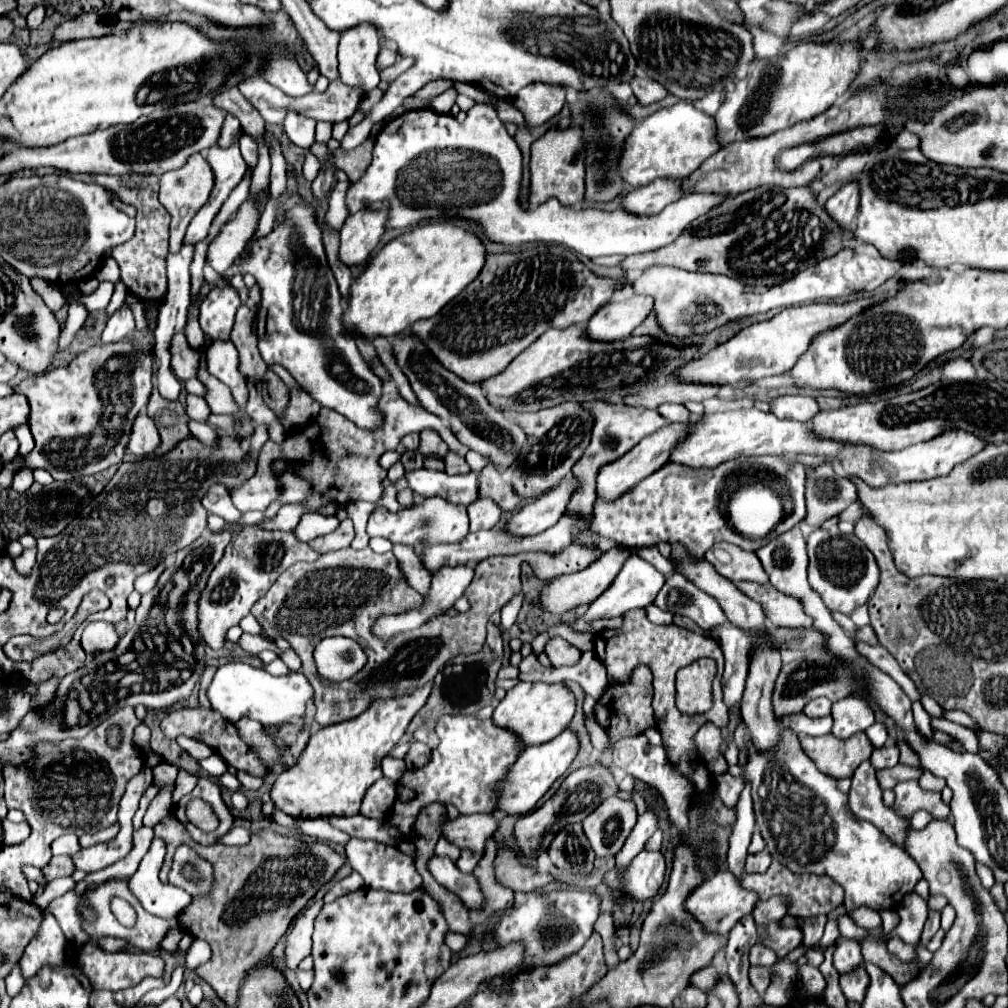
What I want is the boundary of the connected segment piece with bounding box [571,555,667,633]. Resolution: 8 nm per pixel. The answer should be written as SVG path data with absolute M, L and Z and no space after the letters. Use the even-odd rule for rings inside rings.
M631 555L631 557L627 559L627 563L623 565L623 569L619 571L619 575L615 577L615 581L607 587L607 591L605 591L599 599L595 599L595 601L589 605L587 613L585 613L583 617L579 617L577 621L573 621L571 627L573 627L575 631L589 631L589 633L591 633L589 623L595 621L595 619L621 617L621 615L623 615L625 611L629 611L629 609L637 609L637 607L647 607L647 605L651 605L651 603L655 601L657 593L661 591L665 579L667 579L667 577L665 577L661 571L657 571L653 565L649 565L647 561L643 561L643 559L635 557L635 555Z

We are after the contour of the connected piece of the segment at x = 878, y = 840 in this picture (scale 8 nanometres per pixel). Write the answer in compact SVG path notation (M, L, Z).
M781 729L775 747L771 749L753 749L747 757L745 765L737 765L731 769L733 773L747 777L751 785L751 797L757 817L757 827L767 843L767 851L771 857L787 865L795 873L817 873L829 875L845 889L845 907L847 911L867 905L875 911L879 909L895 909L901 905L901 899L913 891L915 883L923 879L923 871L913 857L909 857L897 845L891 845L875 825L869 821L857 819L847 803L847 795L839 791L837 779L825 775L817 769L817 765L803 751L799 737L791 729Z

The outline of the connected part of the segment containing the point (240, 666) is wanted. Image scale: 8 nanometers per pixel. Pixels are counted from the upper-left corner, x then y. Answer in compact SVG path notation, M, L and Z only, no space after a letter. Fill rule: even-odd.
M225 663L217 669L207 699L213 711L219 711L223 719L235 723L241 717L255 719L263 725L287 723L291 717L303 717L305 705L313 697L313 689L303 673L291 673L285 677L269 675L265 669L251 667L247 663Z

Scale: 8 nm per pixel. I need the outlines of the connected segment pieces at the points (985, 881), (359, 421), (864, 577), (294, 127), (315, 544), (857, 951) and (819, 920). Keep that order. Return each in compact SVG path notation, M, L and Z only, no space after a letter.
M977 863L975 867L977 867L977 875L979 875L979 879L981 879L981 885L983 885L985 889L991 889L993 883L995 883L991 869L987 869L983 863Z
M309 201L295 205L293 209L283 213L283 219L275 223L273 231L265 237L251 239L243 249L241 259L237 263L239 273L251 273L261 287L261 305L257 311L257 335L259 335L259 351L267 365L285 367L291 377L305 389L321 407L335 409L337 413L351 419L357 427L365 431L375 431L383 425L383 411L379 409L379 399L383 395L383 383L371 371L371 367L361 357L355 341L351 337L343 337L339 333L339 309L341 293L333 271L327 263L327 255L321 241L321 227L317 219L317 211Z
M815 529L807 537L809 553L809 581L811 587L821 595L831 611L851 613L855 607L867 603L875 585L879 583L879 567L873 553L855 535L829 533L825 529Z
M291 111L285 117L285 133L295 145L307 149L315 143L315 119Z
M349 519L341 521L337 531L329 533L329 535L321 535L317 539L313 539L309 543L311 549L315 549L317 553L327 553L327 551L339 551L339 549L345 549L351 545L351 541L355 539L355 529L353 529L353 523Z
M837 939L837 951L833 955L833 965L839 973L851 973L857 967L863 965L863 955L861 955L861 945L851 939Z
M811 917L811 921L799 921L799 927L803 931L803 943L821 952L824 952L825 949L818 943L823 937L825 921L827 921L827 917Z

